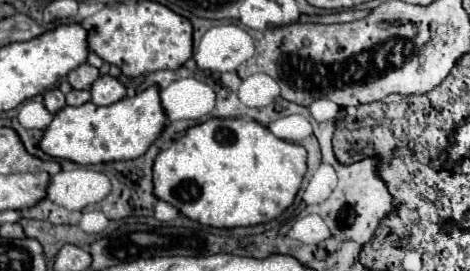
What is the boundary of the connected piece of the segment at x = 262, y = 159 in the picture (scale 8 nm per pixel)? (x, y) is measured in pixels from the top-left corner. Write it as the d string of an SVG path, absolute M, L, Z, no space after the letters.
M213 117L187 129L169 149L161 151L153 163L153 193L157 199L167 201L179 213L201 225L231 229L259 225L281 215L295 199L305 175L307 151L283 139L277 139L267 127L247 119Z

